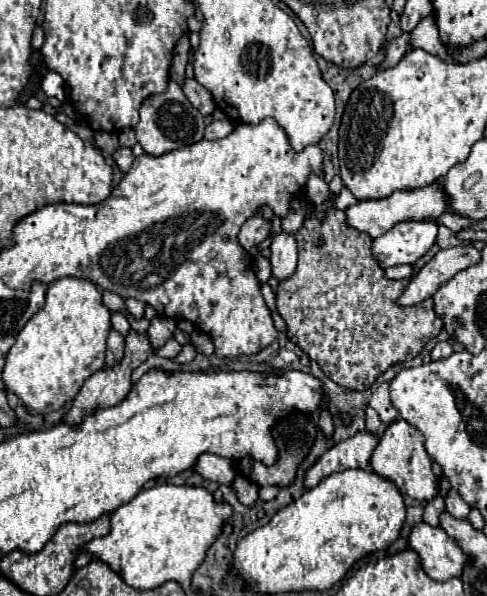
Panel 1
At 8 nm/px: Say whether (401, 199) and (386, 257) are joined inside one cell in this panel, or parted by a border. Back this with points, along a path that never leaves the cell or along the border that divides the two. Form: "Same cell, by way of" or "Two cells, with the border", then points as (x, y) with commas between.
Two cells, with the border (373, 239), (383, 236), (390, 228), (393, 228), (400, 222), (424, 221), (436, 223)

